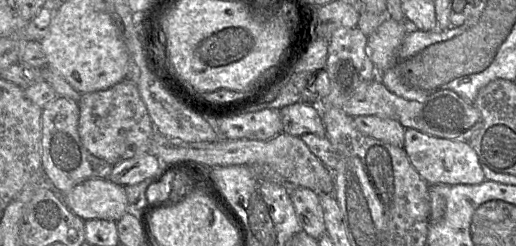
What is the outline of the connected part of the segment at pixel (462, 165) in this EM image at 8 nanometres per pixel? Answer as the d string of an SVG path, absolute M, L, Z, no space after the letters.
M406 128L403 148L413 167L429 185L476 185L486 180L479 157L469 142L435 137Z

